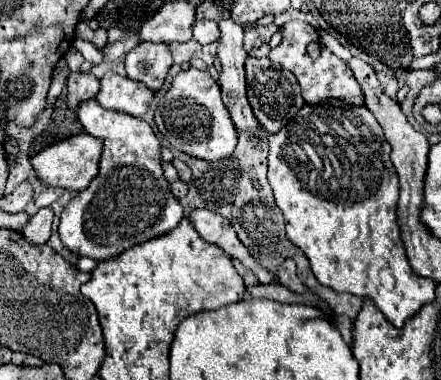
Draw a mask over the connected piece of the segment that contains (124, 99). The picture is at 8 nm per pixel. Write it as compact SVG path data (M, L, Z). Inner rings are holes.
M114 72L100 78L100 90L96 102L106 110L124 112L130 116L142 116L154 98L154 92L148 90L142 82L134 82L128 76L118 76Z

